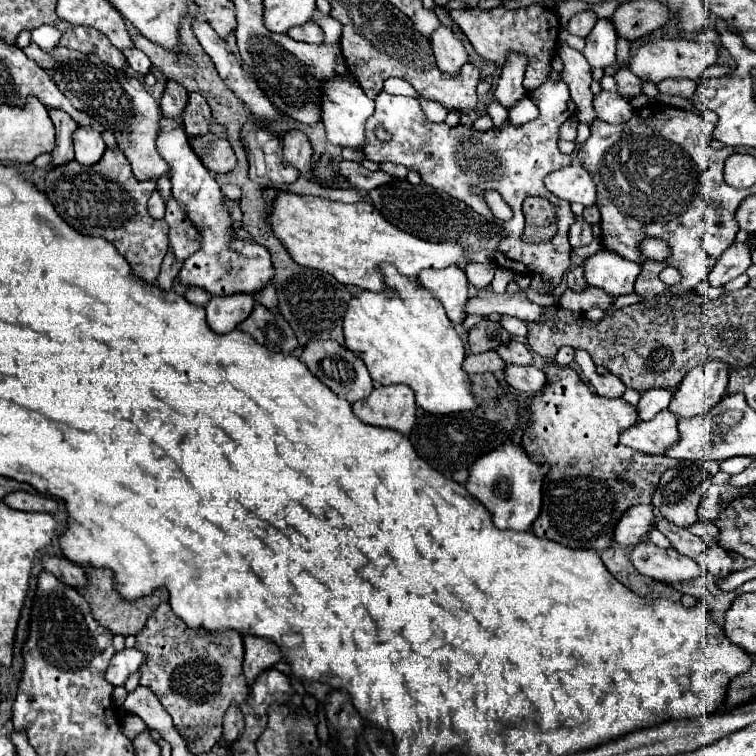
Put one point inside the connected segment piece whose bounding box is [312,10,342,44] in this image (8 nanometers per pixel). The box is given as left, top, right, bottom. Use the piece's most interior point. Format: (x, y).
(331, 28)

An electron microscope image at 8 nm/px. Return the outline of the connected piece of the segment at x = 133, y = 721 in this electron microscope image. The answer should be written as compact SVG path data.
M132 712L125 716L124 722L122 722L122 732L128 738L134 738L134 734L140 734L142 730L146 730L146 724L140 720L139 716L132 714Z

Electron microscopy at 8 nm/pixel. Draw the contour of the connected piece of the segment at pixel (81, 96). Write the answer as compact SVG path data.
M30 42L30 46L24 48L24 54L50 74L58 90L66 94L66 98L74 104L74 108L86 112L88 116L98 120L106 130L114 132L118 148L128 158L132 172L138 180L160 178L170 172L168 164L156 152L160 106L138 82L138 78L110 68L106 62L98 60L98 56L94 54L74 52L64 46L56 46L50 52L42 52L34 42Z

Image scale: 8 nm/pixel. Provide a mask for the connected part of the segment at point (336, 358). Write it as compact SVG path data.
M312 340L304 346L304 352L300 356L300 360L306 364L306 368L320 380L324 382L336 396L348 400L350 404L356 400L362 400L366 396L370 396L372 392L372 378L364 366L364 362L360 358L356 358L356 354L352 354L346 346L340 346L334 340Z

